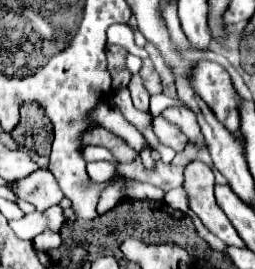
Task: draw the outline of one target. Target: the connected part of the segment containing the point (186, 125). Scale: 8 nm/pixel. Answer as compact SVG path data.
M182 105L168 107L168 109L162 113L162 117L166 117L166 119L172 121L172 123L176 123L190 141L194 141L194 143L198 143L198 145L204 145L202 133L200 133L200 127L198 127L198 121L196 121L196 115L190 113L188 107L182 107Z

